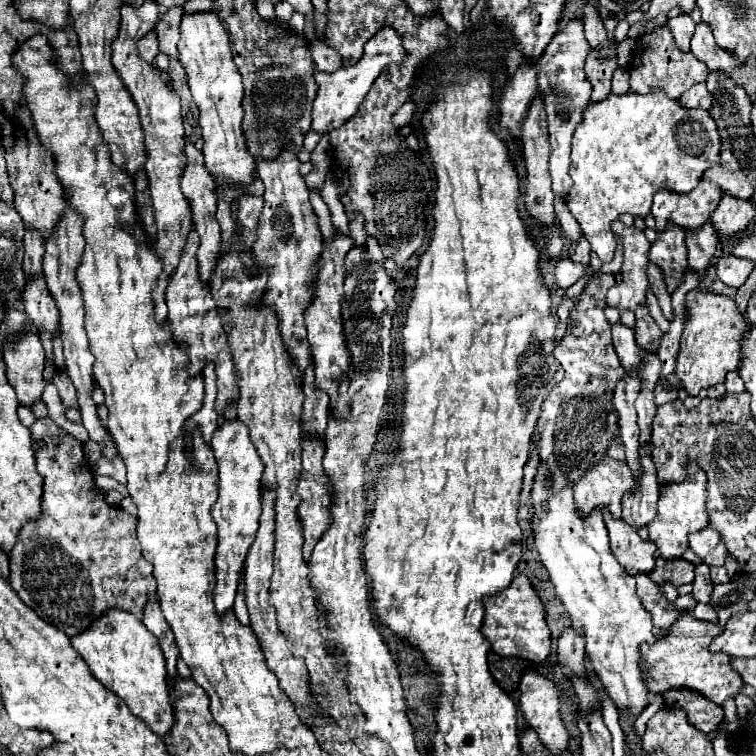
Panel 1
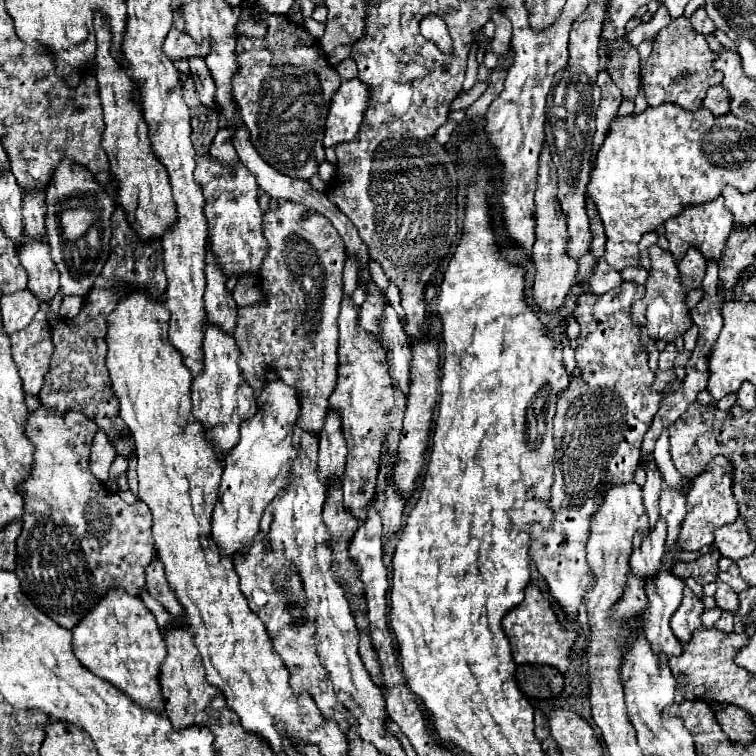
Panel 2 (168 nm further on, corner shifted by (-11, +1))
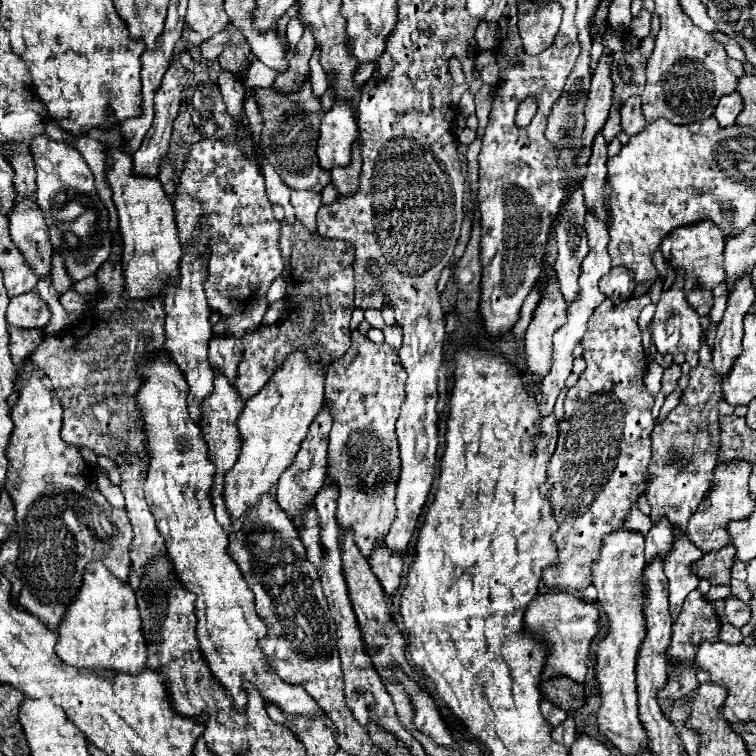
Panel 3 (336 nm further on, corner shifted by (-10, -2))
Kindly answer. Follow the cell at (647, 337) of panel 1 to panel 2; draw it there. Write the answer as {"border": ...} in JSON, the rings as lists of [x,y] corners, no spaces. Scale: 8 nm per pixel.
{"border":[[[668,343],[666,349],[660,353],[660,369],[672,369],[676,355],[678,355],[678,351],[676,351],[674,343]]]}

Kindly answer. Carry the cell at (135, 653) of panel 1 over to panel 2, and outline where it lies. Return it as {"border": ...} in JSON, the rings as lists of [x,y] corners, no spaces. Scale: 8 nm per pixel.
{"border":[[[110,589],[92,613],[72,629],[72,649],[88,671],[116,685],[138,705],[164,713],[158,673],[166,657],[166,643],[154,615],[140,597],[128,595],[124,589]]]}

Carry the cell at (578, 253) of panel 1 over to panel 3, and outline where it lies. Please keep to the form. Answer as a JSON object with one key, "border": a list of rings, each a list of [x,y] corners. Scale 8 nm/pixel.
{"border":[[[599,132],[591,146],[591,158],[587,162],[587,176],[583,178],[583,192],[585,192],[585,206],[587,210],[601,222],[607,220],[605,202],[605,184],[607,184],[607,140]]]}

